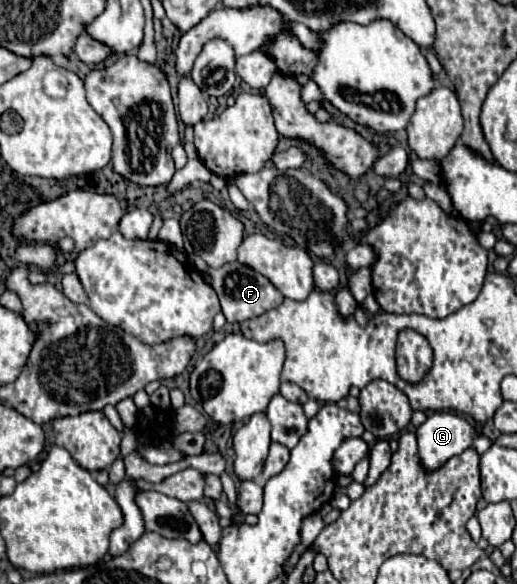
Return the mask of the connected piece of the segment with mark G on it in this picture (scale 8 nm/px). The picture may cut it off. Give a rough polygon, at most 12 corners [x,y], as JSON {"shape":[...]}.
{"shape":[[433,413],[417,429],[425,473],[473,443],[457,413]]}

